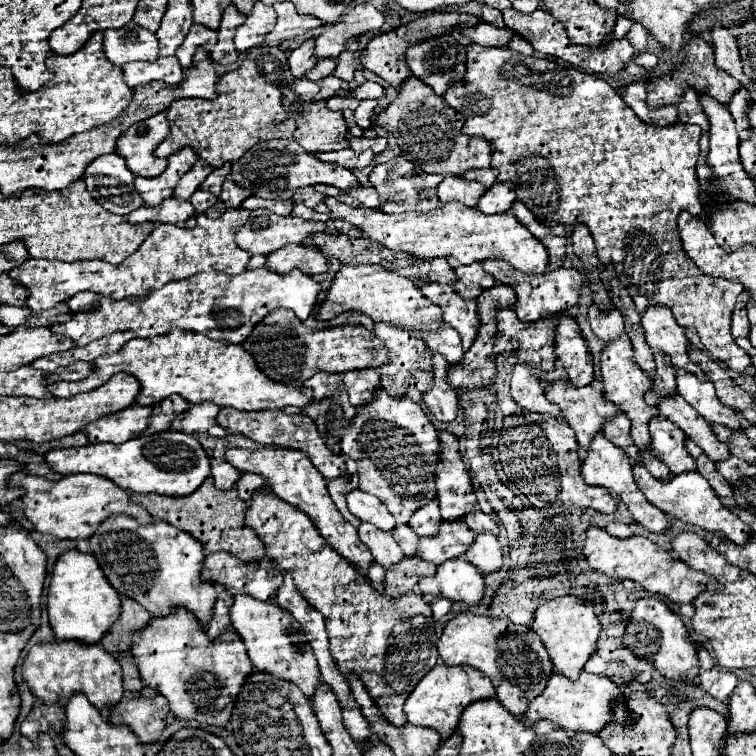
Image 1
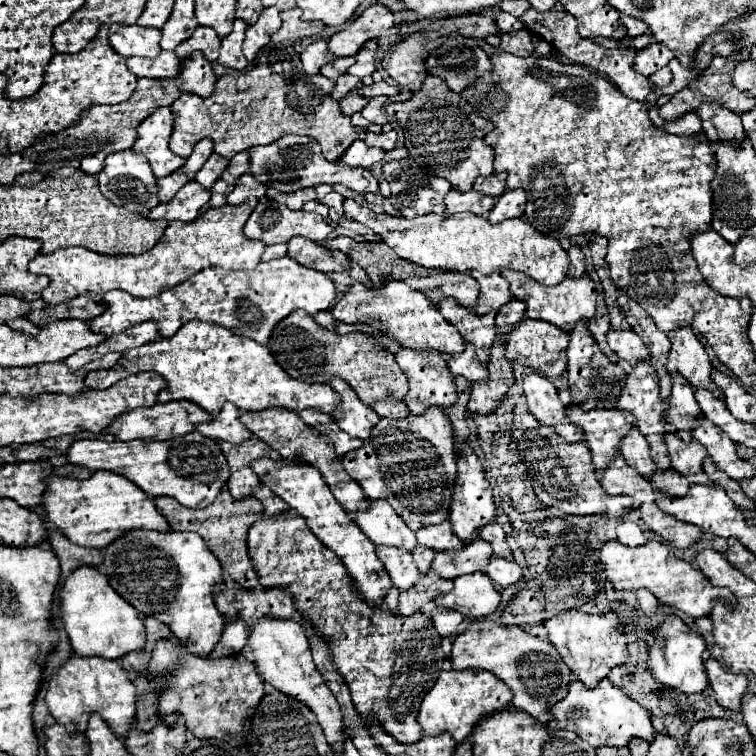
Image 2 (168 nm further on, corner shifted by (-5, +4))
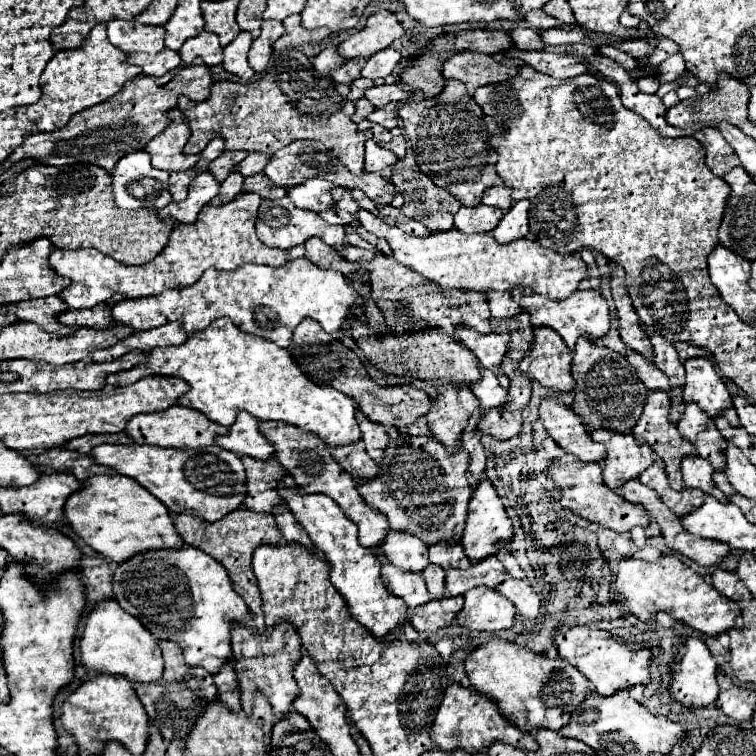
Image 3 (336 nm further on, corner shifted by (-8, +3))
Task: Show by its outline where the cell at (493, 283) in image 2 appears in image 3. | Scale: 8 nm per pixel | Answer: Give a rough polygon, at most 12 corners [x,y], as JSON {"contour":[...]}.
{"contour":[[490,291],[492,331],[522,312],[510,292]]}

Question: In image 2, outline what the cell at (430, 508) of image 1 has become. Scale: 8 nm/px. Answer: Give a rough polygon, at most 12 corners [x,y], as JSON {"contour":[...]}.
{"contour":[[449,522],[421,528],[417,540],[435,552],[453,552],[463,542]]}

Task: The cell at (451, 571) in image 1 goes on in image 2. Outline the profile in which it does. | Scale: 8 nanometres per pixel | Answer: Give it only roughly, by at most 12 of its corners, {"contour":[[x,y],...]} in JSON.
{"contour":[[481,572],[455,578],[455,588],[437,606],[485,618],[501,594]]}

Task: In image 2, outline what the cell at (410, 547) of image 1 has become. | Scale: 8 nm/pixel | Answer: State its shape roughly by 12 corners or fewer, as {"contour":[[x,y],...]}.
{"contour":[[423,546],[413,550],[415,564],[421,574],[431,570],[435,552]]}

